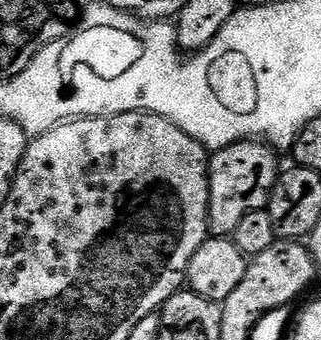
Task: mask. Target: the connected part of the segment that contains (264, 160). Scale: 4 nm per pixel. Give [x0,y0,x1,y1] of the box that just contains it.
[209,140,278,236]

